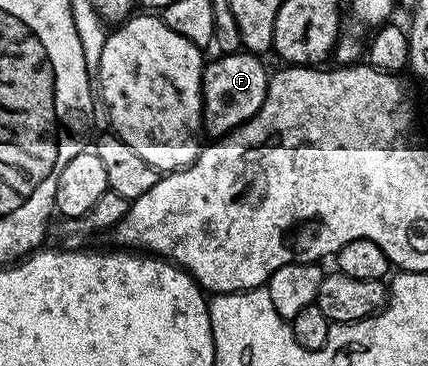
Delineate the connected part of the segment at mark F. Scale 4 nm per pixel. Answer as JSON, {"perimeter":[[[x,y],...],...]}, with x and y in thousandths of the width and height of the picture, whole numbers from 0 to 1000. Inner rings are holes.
{"perimeter":[[[563,142],[514,148],[477,183],[472,262],[477,265],[474,363],[488,380],[512,383],[579,333],[612,295],[626,249],[631,191],[617,183],[614,156]]]}

